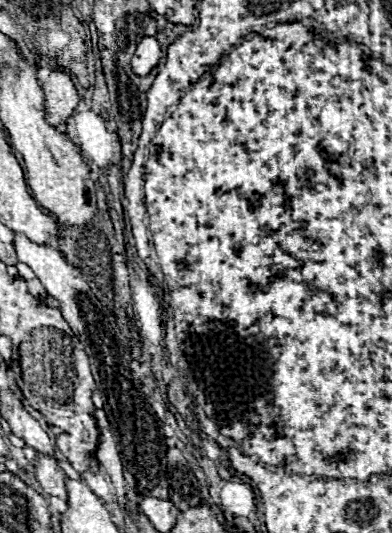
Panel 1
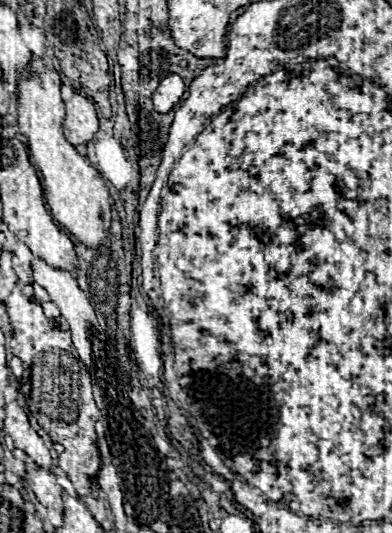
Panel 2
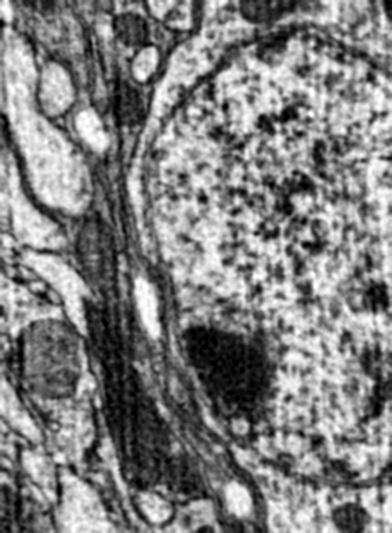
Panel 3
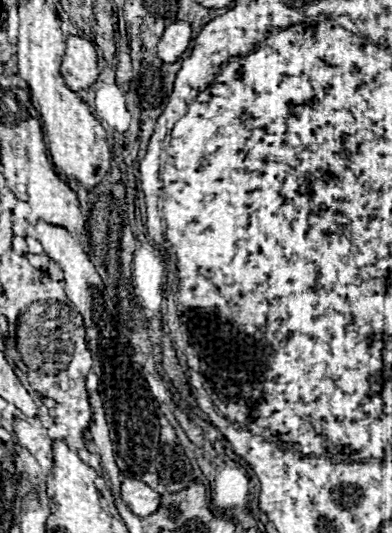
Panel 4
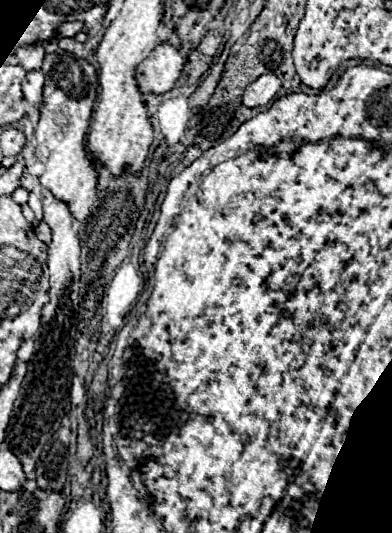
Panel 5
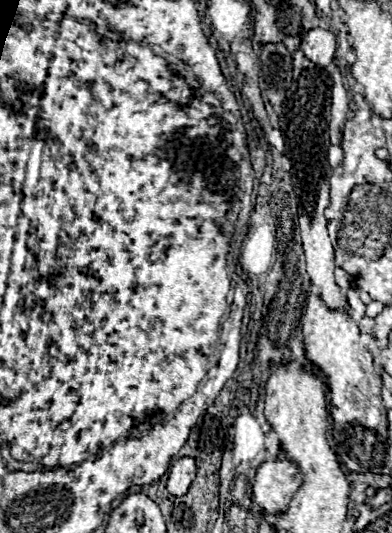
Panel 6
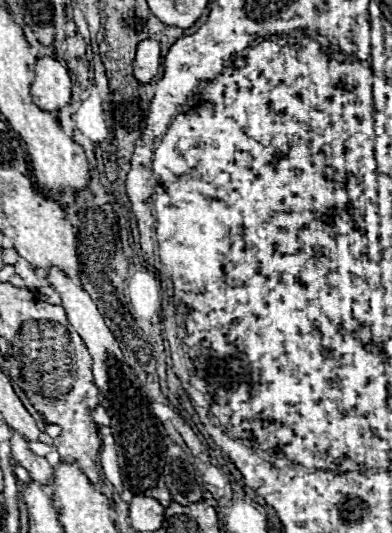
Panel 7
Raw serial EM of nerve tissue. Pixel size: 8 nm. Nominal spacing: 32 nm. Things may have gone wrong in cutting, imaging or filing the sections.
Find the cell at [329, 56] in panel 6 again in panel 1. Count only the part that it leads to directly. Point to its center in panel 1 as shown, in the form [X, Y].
[162, 514]

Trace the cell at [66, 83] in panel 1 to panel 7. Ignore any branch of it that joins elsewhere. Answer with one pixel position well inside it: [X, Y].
[52, 84]

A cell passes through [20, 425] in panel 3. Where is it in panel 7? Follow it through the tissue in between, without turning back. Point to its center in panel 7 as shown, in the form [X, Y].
[0, 385]

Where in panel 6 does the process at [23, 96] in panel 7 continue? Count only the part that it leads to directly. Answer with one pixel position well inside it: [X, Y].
[294, 400]

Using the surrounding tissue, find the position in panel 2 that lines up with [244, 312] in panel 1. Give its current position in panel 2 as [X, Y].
[253, 353]

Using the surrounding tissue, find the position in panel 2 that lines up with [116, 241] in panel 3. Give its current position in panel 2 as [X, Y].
[123, 273]

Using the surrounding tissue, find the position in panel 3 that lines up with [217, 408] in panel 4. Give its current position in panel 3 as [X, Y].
[221, 423]

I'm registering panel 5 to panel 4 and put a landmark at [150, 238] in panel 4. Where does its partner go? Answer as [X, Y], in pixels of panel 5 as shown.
[142, 258]

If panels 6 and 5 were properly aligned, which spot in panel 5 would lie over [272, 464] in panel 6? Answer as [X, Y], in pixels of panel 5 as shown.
[156, 87]

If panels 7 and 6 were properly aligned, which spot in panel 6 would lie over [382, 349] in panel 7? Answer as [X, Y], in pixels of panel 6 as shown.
[37, 130]

